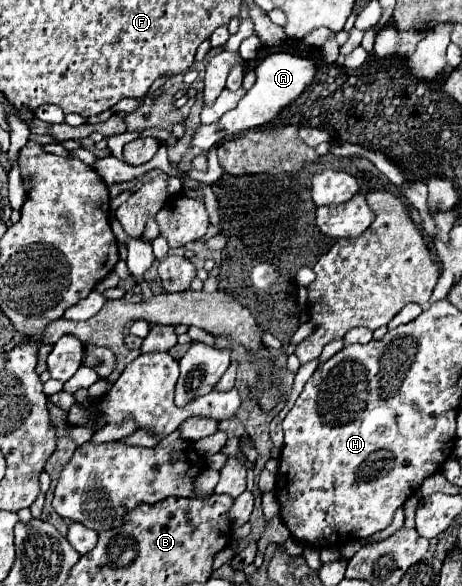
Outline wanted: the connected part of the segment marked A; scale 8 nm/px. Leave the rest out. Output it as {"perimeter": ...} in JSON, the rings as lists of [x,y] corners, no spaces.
{"perimeter":[[[272,53],[272,55],[268,55],[256,67],[256,75],[258,75],[256,85],[246,91],[246,95],[242,97],[238,107],[230,109],[220,121],[216,121],[212,125],[200,125],[196,135],[192,137],[192,145],[208,151],[210,147],[224,143],[226,139],[234,139],[234,137],[238,137],[238,135],[242,135],[250,129],[272,123],[274,119],[278,119],[282,109],[292,105],[300,97],[300,93],[314,81],[316,71],[318,71],[318,67],[306,57],[296,57],[296,55],[290,55],[290,53]]]}

